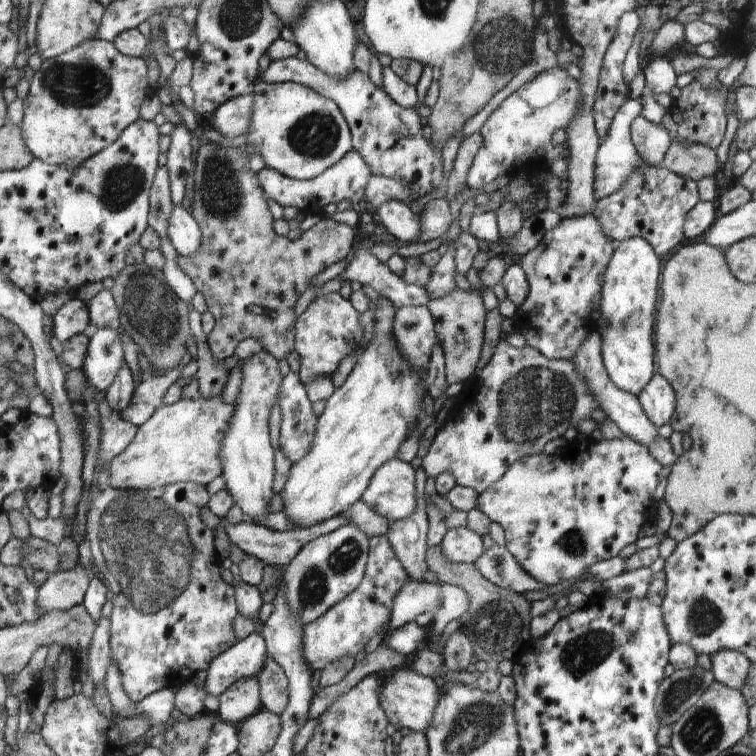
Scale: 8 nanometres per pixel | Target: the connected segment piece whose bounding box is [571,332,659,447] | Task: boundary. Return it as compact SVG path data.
M594 332L585 340L580 351L571 360L581 370L581 376L585 377L585 382L589 385L589 390L594 394L594 397L597 397L599 408L606 413L606 416L631 440L650 447L650 444L657 440L659 430L653 424L652 420L650 420L645 410L642 409L639 399L633 396L632 393L623 392L621 389L618 389L612 380L610 380L609 374L605 370L604 354L601 352L602 342L601 333Z

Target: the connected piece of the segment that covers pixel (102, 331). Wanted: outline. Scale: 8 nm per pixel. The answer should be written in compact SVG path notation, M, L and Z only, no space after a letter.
M100 327L89 338L84 372L88 384L106 393L116 379L120 368L125 366L124 348L119 334L112 328Z

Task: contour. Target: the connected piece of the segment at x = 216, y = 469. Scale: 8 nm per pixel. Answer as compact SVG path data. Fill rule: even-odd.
M221 394L211 398L203 398L201 395L196 399L182 397L176 404L170 406L163 404L138 428L132 443L108 463L113 488L146 490L175 483L192 482L204 487L213 483L224 471L221 448L224 447L234 412L234 404L226 404Z

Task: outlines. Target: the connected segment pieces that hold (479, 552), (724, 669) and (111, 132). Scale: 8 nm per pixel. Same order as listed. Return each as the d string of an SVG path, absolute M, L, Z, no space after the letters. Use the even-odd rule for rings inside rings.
M467 526L448 530L440 544L451 562L476 564L484 555L484 540Z
M721 650L711 656L715 681L732 689L740 689L751 666L742 651Z
M97 37L88 40L74 51L58 56L57 59L45 60L42 69L35 74L29 100L25 101L25 118L22 124L25 140L33 154L45 162L52 165L67 165L71 168L82 167L86 160L93 158L98 155L98 152L105 150L110 144L116 142L124 134L127 127L138 121L138 118L140 118L140 106L142 106L146 94L148 94L148 68L146 68L146 62L141 57L125 56L116 48L113 42L104 41Z

